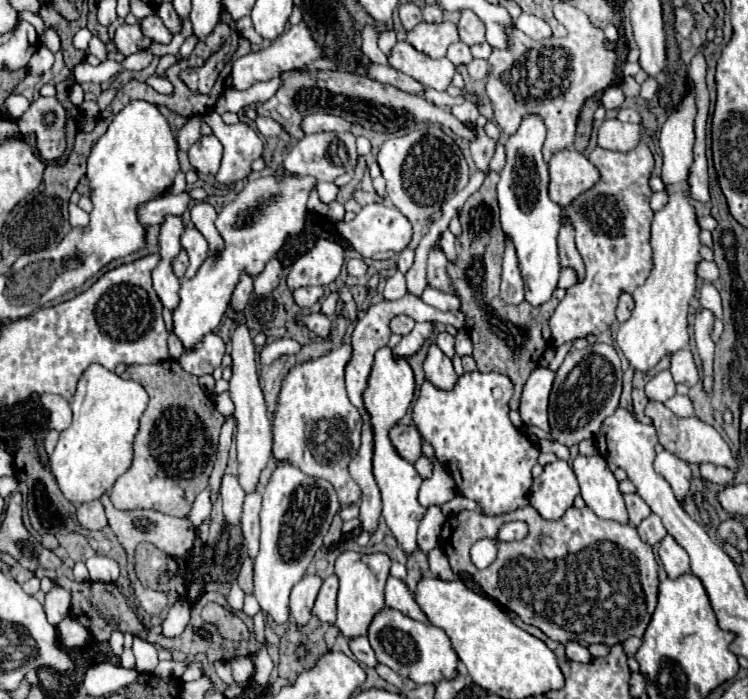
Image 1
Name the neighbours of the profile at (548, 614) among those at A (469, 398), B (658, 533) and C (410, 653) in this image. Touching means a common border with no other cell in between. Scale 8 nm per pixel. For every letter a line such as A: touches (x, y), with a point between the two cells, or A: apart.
A: touches (502, 513)
B: touches (642, 539)
C: apart

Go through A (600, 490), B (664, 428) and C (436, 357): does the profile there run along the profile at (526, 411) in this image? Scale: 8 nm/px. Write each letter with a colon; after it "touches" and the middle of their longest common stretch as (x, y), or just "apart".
A: apart
B: apart
C: apart

